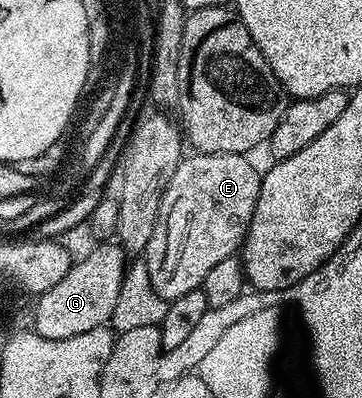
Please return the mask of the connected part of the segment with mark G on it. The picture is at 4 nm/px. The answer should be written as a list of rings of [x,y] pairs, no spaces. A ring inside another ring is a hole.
[[[99,242],[94,247],[84,259],[73,262],[66,275],[57,278],[52,287],[37,298],[32,325],[40,336],[50,340],[66,339],[105,326],[111,320],[128,261],[117,242]]]

